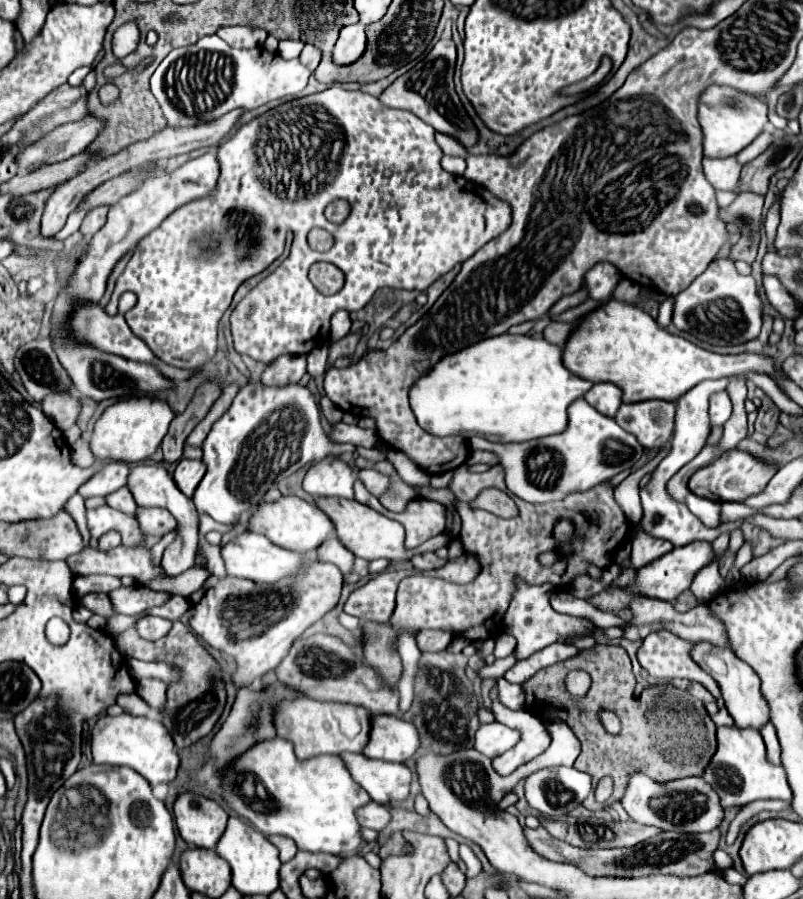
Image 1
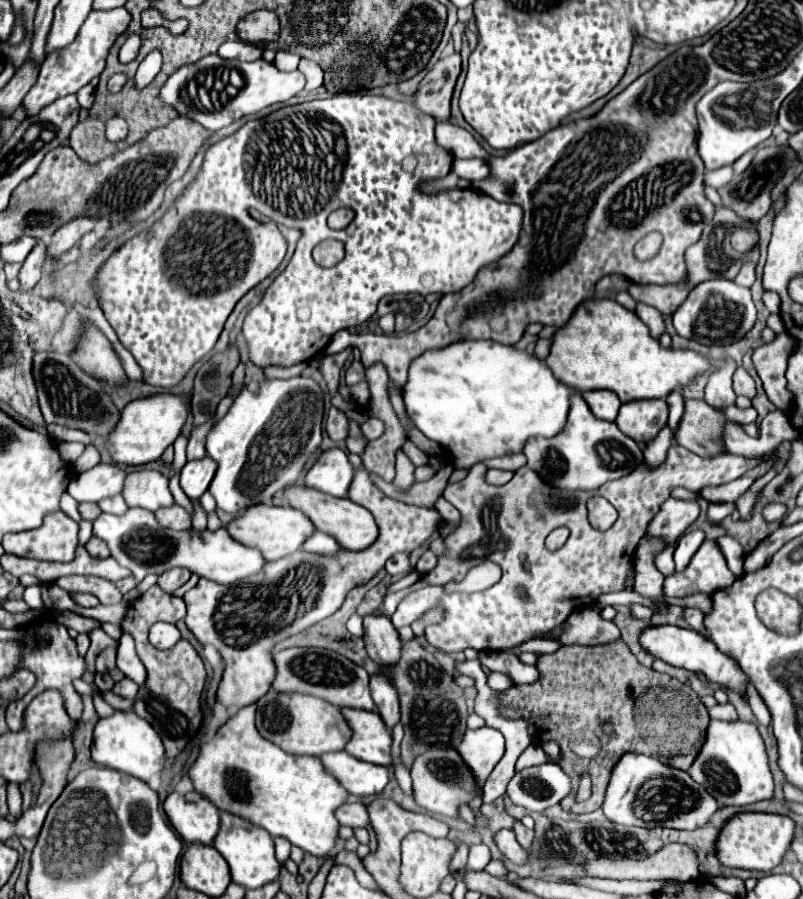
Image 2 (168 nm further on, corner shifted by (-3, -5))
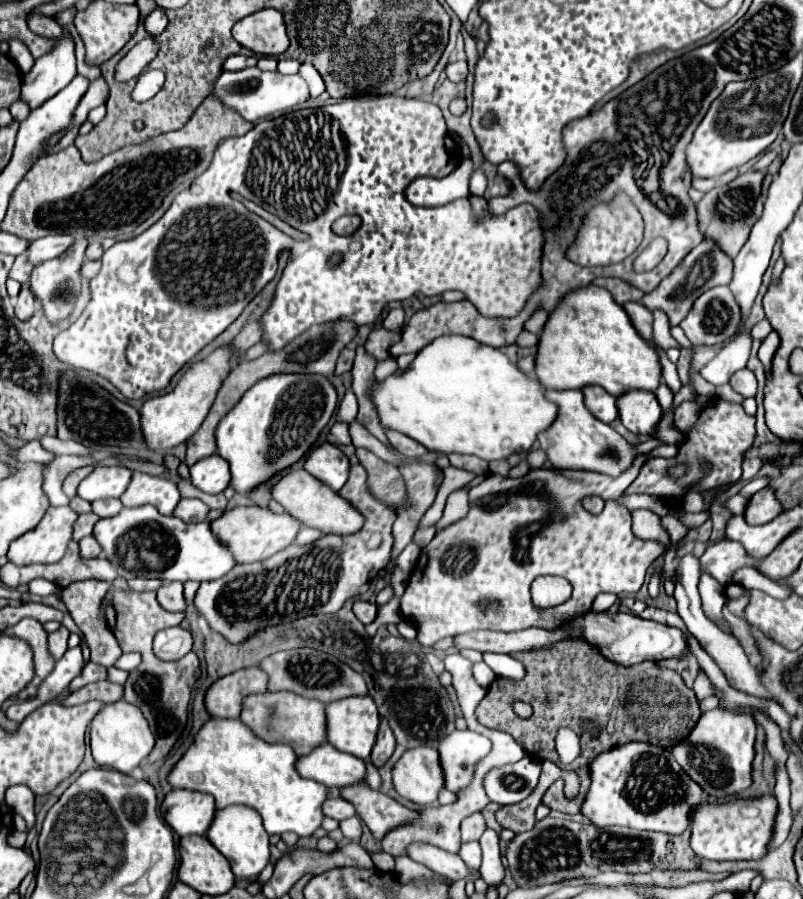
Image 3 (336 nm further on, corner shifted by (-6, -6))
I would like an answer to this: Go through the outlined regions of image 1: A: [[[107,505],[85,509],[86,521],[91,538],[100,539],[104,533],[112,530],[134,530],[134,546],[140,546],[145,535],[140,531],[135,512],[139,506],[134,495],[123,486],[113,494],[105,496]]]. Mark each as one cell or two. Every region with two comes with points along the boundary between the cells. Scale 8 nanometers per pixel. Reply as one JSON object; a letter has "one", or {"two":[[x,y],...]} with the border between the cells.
{"A":{"two":[[107,505],[124,513],[134,515]]}}

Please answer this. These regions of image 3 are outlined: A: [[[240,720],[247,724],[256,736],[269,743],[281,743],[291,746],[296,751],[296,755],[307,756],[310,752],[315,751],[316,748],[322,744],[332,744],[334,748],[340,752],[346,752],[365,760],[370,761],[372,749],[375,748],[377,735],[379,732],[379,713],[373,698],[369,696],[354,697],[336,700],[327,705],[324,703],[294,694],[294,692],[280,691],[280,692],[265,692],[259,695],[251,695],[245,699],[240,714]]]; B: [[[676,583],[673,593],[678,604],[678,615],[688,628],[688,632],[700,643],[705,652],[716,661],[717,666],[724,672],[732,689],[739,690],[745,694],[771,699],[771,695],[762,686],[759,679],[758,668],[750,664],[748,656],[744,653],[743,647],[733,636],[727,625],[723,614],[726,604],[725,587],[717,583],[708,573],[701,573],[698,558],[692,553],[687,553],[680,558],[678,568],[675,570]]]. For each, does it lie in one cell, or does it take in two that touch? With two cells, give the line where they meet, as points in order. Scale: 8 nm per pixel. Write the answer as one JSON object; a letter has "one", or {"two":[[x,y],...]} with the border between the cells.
{"A":{"two":[[325,705],[324,711],[326,713],[327,738],[329,742]]},"B":{"two":[[701,573],[698,581],[701,610],[723,633],[731,635]]}}

